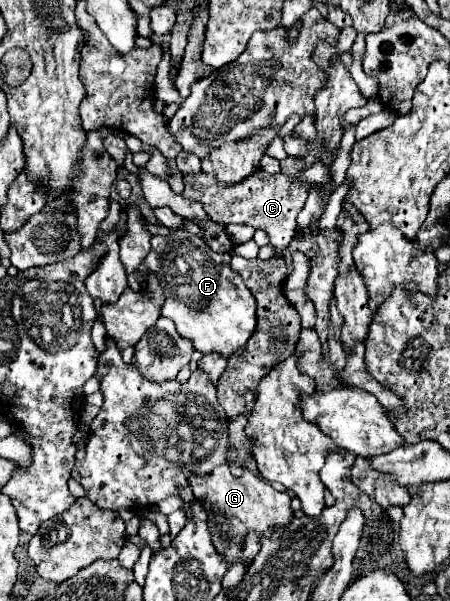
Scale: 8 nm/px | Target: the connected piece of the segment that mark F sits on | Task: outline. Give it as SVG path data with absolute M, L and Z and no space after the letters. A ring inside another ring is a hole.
M181 228L167 236L153 236L151 252L141 262L139 270L147 276L151 270L157 272L159 280L165 284L165 304L163 316L171 318L177 332L191 340L201 354L217 352L223 358L231 358L237 350L243 350L257 326L257 302L245 282L231 272L231 254L211 252L203 240L189 240ZM189 262L189 270L181 270L179 264Z

